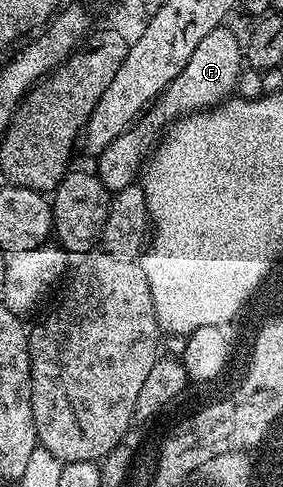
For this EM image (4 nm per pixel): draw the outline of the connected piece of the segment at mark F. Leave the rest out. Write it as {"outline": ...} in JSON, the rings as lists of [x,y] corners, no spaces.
{"outline":[[[229,26],[212,30],[196,46],[192,58],[176,74],[176,78],[164,89],[152,107],[141,117],[142,132],[138,126],[131,126],[124,134],[112,138],[102,152],[97,153],[98,168],[96,175],[110,193],[124,190],[124,186],[135,183],[144,167],[144,161],[153,153],[164,129],[181,116],[215,107],[235,95],[238,75],[244,69],[244,44]]]}

